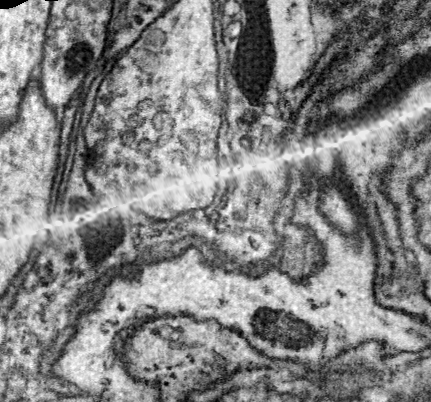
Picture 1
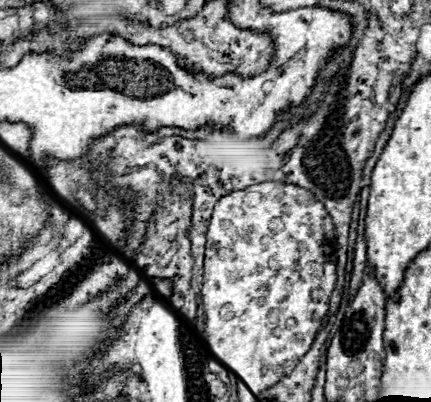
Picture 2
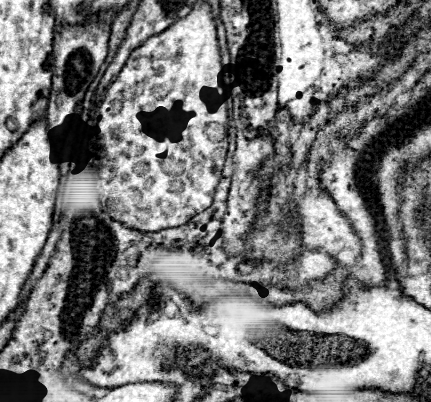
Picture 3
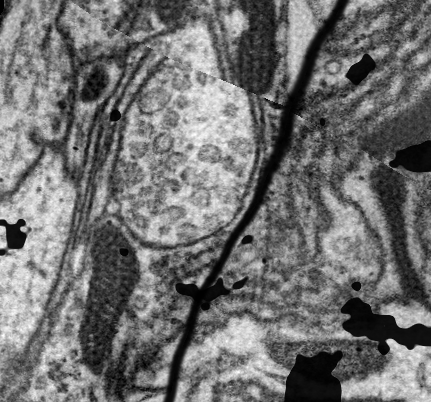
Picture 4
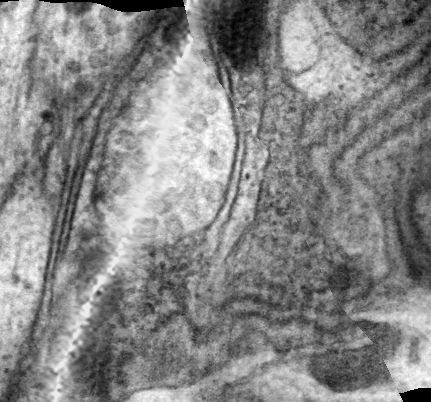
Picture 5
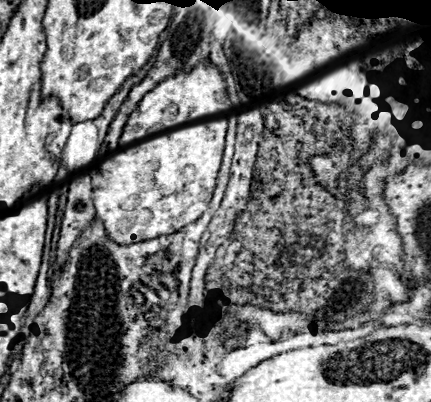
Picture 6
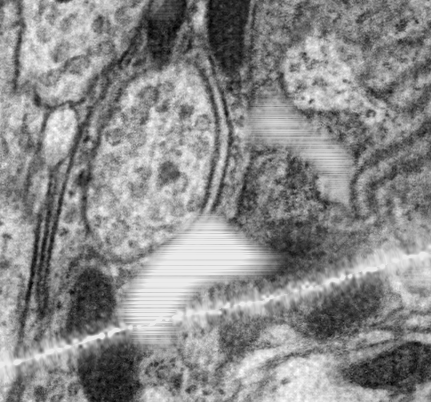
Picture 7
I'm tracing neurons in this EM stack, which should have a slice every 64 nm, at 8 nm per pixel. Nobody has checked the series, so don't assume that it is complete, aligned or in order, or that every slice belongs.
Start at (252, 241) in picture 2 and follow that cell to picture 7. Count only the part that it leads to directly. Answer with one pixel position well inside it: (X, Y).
(151, 174)

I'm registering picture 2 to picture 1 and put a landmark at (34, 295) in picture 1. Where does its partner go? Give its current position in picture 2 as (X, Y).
(391, 92)

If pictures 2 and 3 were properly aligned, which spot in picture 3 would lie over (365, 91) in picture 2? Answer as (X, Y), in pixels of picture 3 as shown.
(52, 302)

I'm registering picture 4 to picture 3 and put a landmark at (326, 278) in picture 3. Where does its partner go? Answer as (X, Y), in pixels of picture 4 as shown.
(329, 281)

